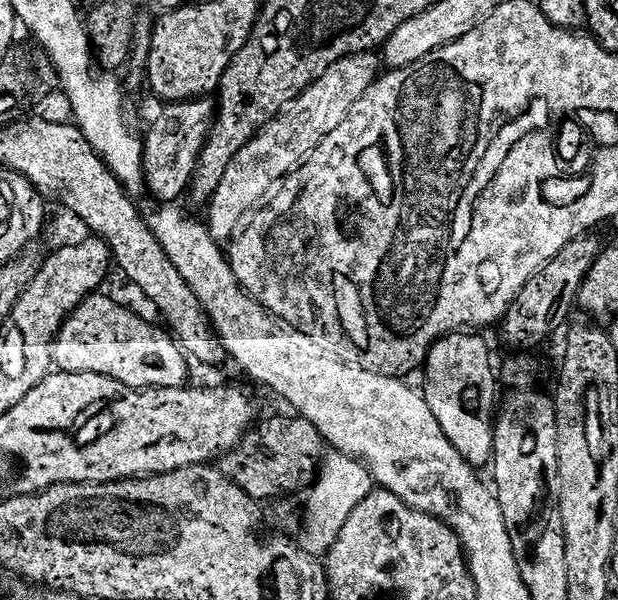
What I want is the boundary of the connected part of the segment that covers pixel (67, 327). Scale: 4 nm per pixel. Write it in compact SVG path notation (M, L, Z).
M104 295L86 297L64 321L52 345L55 367L61 372L102 374L131 388L185 387L189 383L190 360L171 331L143 320L138 313Z

